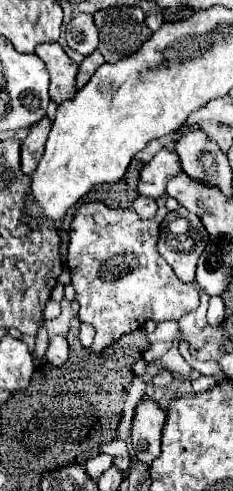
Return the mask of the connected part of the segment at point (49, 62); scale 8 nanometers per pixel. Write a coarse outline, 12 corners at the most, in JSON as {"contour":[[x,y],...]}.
{"contour":[[59,43],[35,49],[47,65],[49,95],[59,105],[75,95],[77,63]]}

